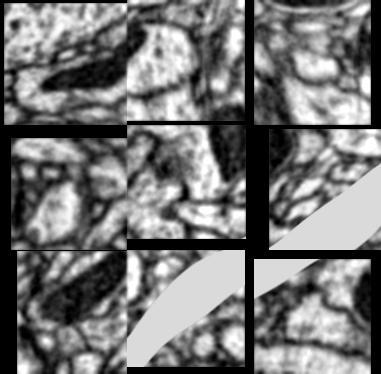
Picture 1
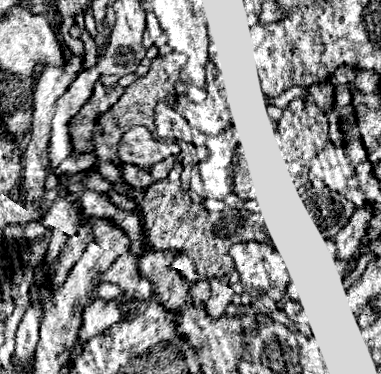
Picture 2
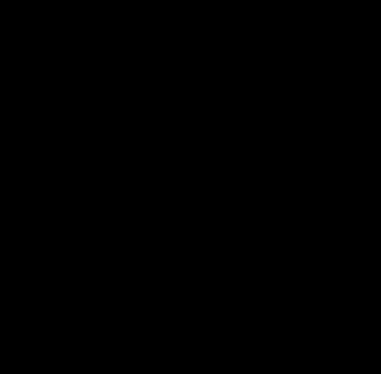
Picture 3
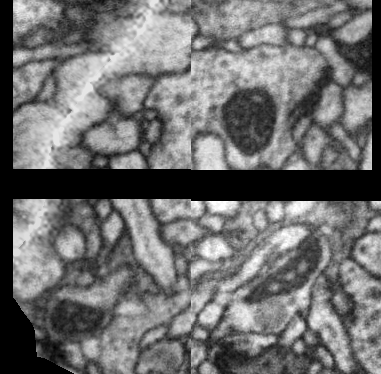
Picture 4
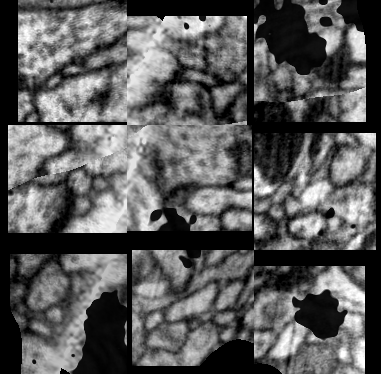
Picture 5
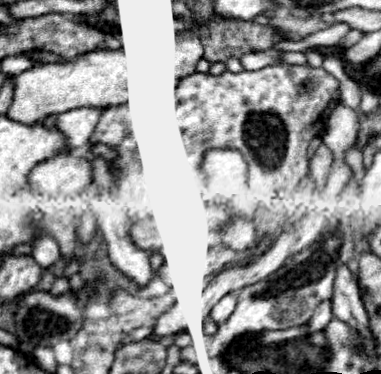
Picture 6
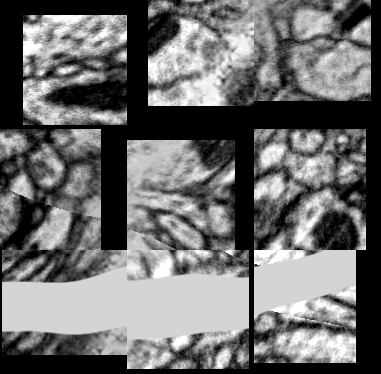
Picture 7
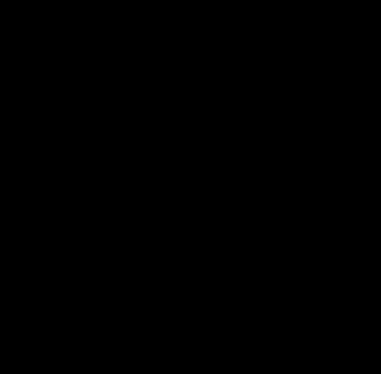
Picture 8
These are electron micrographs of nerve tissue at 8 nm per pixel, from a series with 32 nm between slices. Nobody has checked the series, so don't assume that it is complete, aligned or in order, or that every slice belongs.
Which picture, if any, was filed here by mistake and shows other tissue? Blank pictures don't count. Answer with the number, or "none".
2

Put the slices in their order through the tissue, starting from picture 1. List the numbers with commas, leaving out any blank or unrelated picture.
1, 7, 5, 4, 6

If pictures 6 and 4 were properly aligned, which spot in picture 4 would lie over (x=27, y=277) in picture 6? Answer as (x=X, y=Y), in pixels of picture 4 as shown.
(x=53, y=271)

